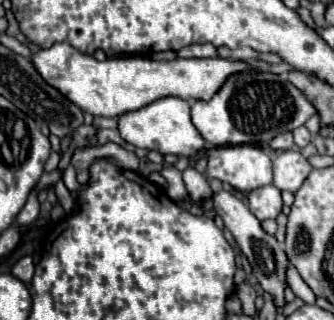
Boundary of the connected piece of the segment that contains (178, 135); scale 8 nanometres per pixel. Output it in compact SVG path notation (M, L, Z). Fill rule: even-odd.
M164 97L158 99L138 111L124 113L118 117L118 131L124 141L134 147L152 149L160 155L178 155L178 157L194 157L198 151L206 147L206 141L194 127L190 119L190 105L180 97Z

